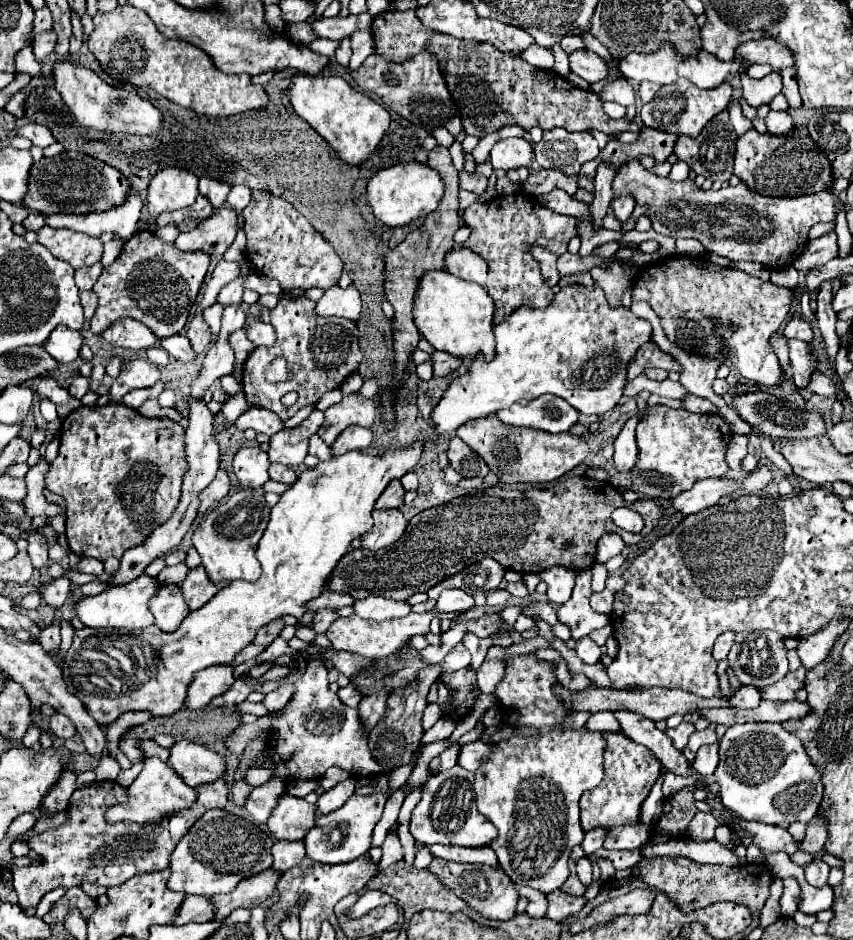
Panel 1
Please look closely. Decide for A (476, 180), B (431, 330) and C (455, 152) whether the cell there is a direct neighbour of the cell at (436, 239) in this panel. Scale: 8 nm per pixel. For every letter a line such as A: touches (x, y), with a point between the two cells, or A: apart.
A: touches (459, 180)
B: touches (418, 283)
C: touches (451, 161)

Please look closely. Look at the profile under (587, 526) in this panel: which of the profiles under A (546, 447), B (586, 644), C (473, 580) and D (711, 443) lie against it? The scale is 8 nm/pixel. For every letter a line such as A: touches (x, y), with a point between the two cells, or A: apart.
A: touches (532, 483)
B: apart
C: touches (468, 567)
D: touches (648, 497)

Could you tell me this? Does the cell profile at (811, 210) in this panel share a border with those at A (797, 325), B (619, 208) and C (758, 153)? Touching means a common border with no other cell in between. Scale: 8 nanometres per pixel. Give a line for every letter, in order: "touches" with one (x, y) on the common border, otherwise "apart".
A: apart
B: touches (627, 195)
C: touches (780, 196)

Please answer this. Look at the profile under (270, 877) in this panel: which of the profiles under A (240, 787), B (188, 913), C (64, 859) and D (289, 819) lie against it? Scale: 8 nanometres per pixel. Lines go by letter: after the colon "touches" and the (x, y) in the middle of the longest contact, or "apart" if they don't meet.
A: apart
B: touches (213, 906)
C: apart
D: apart

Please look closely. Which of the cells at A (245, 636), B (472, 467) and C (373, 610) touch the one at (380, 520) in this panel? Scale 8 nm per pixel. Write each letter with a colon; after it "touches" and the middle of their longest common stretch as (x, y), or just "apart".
A: touches (372, 524)
B: apart
C: apart

